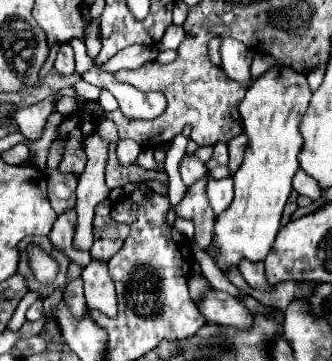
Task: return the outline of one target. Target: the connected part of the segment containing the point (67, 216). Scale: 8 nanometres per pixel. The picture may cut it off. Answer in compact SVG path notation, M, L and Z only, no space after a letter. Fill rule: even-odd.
M70 209L56 219L52 231L48 233L48 239L50 239L52 247L62 251L70 261L76 261L80 265L88 265L90 263L90 253L88 251L78 251L74 247L74 229L76 229L76 213L74 213L74 209Z

